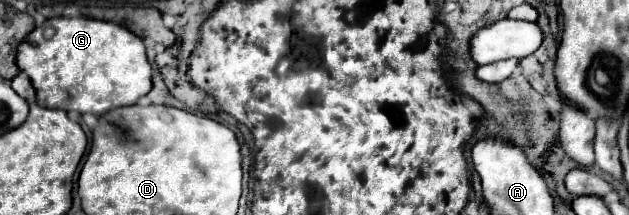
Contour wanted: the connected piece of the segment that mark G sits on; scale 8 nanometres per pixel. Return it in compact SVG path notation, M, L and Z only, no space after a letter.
M54 17L44 21L20 43L18 67L30 77L40 107L62 109L66 113L76 111L104 115L106 111L134 105L142 95L152 89L152 69L146 59L142 39L122 25L86 17Z

